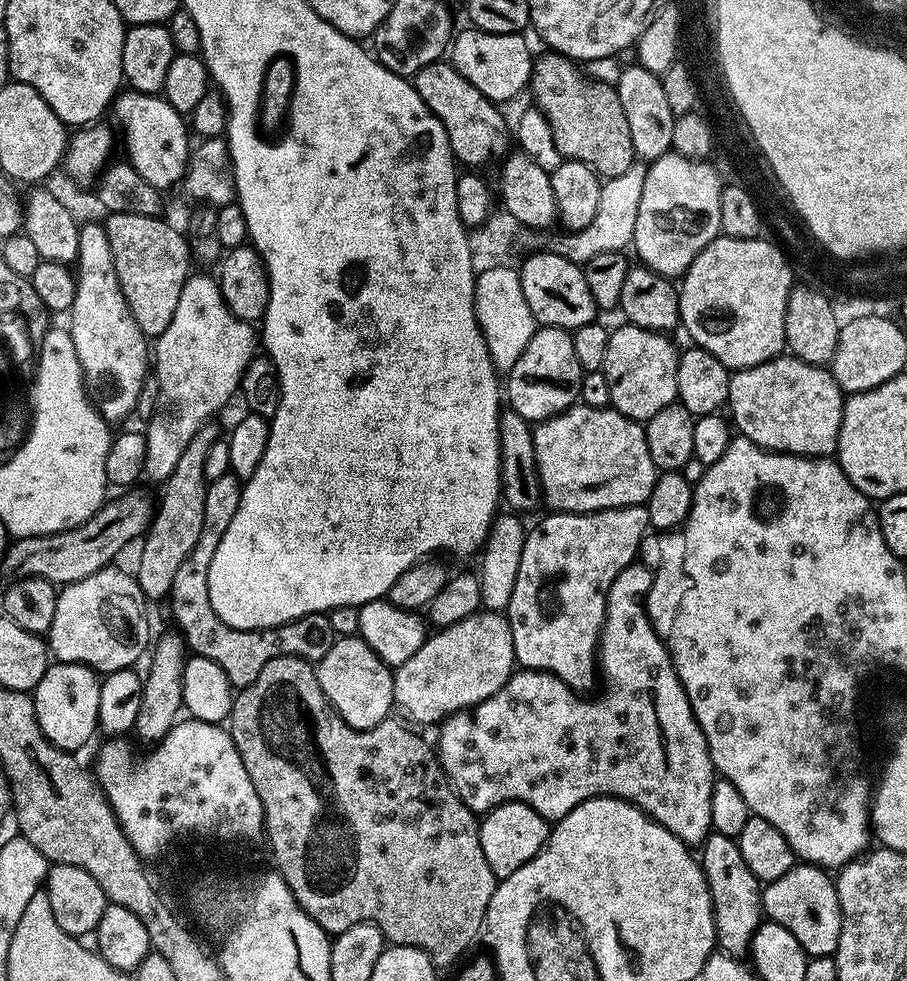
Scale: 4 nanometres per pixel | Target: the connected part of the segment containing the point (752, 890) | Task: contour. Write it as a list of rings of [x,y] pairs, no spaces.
[[[709,832],[699,849],[698,859],[710,886],[717,945],[732,956],[747,957],[752,936],[758,930],[764,916],[762,881],[750,871],[750,866],[746,866],[739,843],[726,834]]]

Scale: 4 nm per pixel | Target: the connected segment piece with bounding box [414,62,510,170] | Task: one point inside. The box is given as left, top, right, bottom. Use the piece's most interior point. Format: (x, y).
(477, 131)

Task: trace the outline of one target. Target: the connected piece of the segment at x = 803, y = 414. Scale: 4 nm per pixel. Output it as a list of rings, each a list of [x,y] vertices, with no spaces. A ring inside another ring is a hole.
[[[781,354],[753,368],[733,371],[728,377],[726,408],[727,411],[732,411],[730,420],[735,431],[739,435],[750,438],[759,448],[782,452],[789,456],[828,458],[836,450],[845,399],[845,393],[840,391],[840,387],[836,385],[836,379],[832,377],[827,367],[807,364],[791,354]]]

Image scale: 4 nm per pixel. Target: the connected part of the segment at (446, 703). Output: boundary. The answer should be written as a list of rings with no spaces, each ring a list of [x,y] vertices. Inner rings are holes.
[[[481,610],[470,614],[470,618],[462,618],[462,622],[454,622],[454,626],[433,631],[425,639],[418,654],[414,654],[414,658],[406,658],[406,662],[402,662],[402,666],[395,669],[392,678],[394,686],[392,698],[395,707],[401,708],[409,721],[417,720],[420,724],[436,726],[454,713],[472,708],[478,702],[490,698],[490,694],[497,692],[512,677],[516,667],[514,638],[510,634],[507,615],[500,613],[499,616],[496,612]]]

